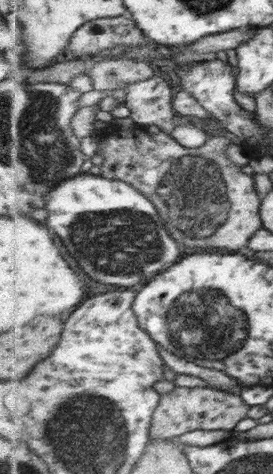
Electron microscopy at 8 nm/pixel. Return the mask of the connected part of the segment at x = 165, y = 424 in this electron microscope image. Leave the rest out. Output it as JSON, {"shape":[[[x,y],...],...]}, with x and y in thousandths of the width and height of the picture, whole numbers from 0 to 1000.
{"shape":[[[648,816],[630,829],[597,833],[593,850],[564,876],[560,924],[663,926],[685,914],[722,907],[861,909],[905,884],[919,863],[886,833],[857,833],[839,823],[791,816]]]}

